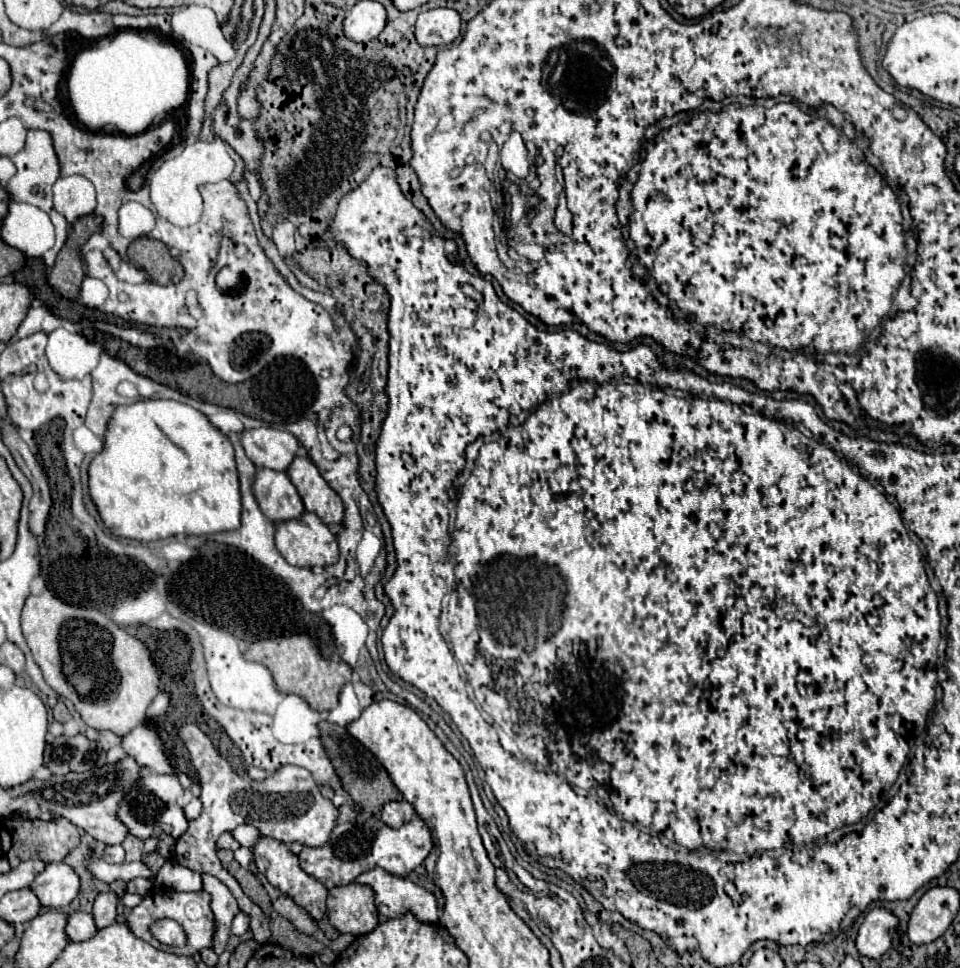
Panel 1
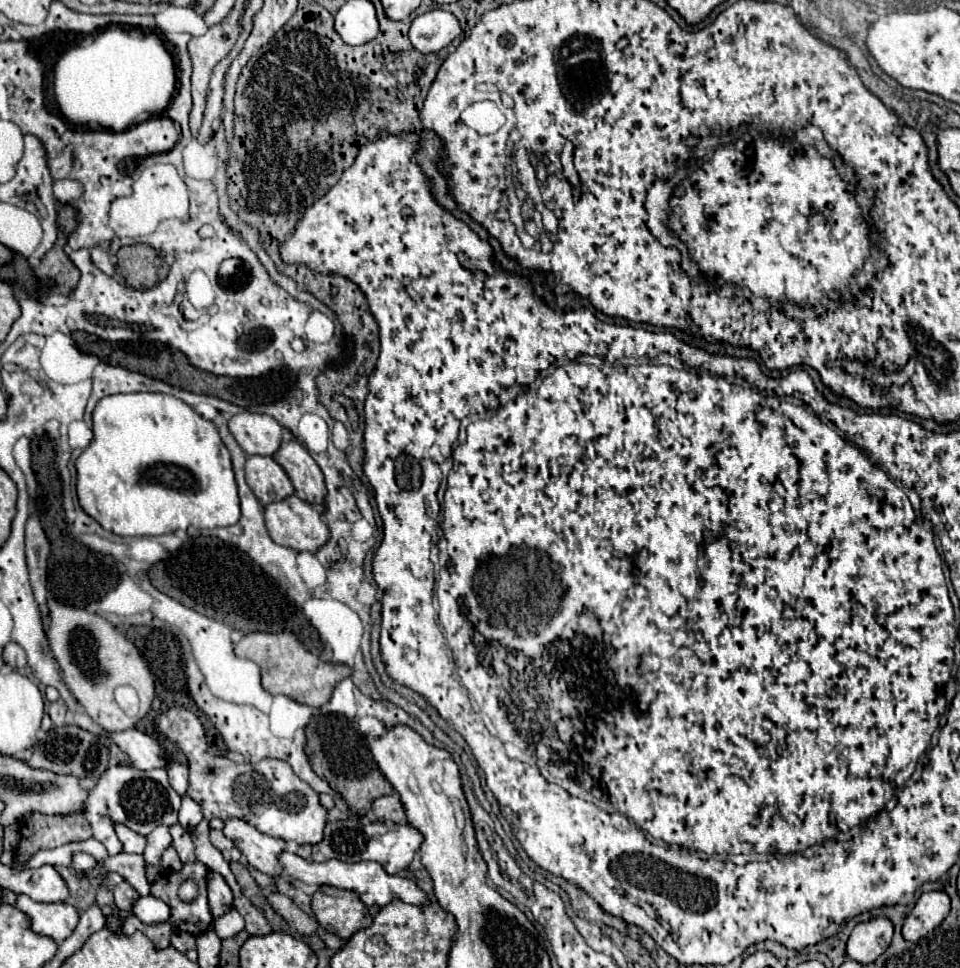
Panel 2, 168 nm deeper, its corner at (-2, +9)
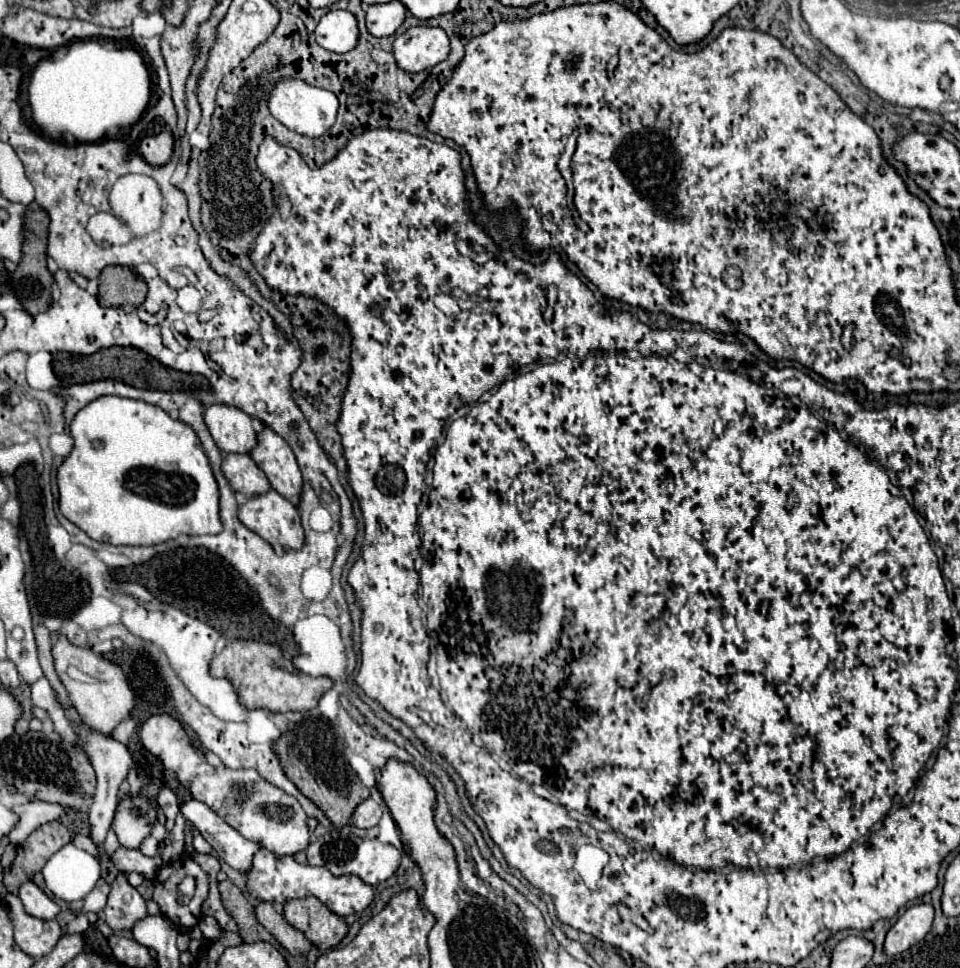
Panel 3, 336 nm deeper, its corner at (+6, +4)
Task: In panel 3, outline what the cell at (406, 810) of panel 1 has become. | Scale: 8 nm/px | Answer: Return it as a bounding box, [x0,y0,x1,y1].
[353,798,383,828]

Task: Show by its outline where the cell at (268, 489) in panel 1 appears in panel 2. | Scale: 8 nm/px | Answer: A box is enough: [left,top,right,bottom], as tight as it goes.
[245,455,295,505]

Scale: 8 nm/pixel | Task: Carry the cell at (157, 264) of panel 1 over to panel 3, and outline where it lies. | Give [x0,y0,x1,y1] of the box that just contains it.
[99,266,147,306]

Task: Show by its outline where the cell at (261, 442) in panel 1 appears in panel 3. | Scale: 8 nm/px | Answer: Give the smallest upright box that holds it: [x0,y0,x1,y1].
[205,404,257,454]

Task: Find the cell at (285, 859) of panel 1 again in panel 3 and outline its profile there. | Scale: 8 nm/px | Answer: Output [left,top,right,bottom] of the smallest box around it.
[181,800,259,872]

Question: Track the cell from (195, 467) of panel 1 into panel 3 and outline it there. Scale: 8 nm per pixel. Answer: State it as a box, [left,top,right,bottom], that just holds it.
[57,396,223,546]

